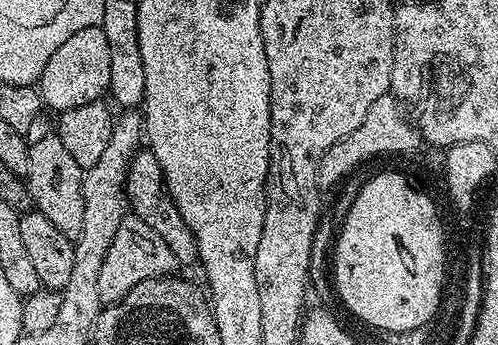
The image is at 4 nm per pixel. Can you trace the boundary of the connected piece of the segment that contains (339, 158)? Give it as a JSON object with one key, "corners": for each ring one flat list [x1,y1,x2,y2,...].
{"corners":[[382,94,377,96,377,100,373,100,369,112,365,112,365,120,361,120,361,125,349,132,349,136,337,140,337,144,333,144,333,148,329,148,321,156,317,185,320,191,327,192,342,178,349,177,362,162,367,162,378,154,411,154,418,146,421,146,421,135,409,121,404,107,394,94]]}

